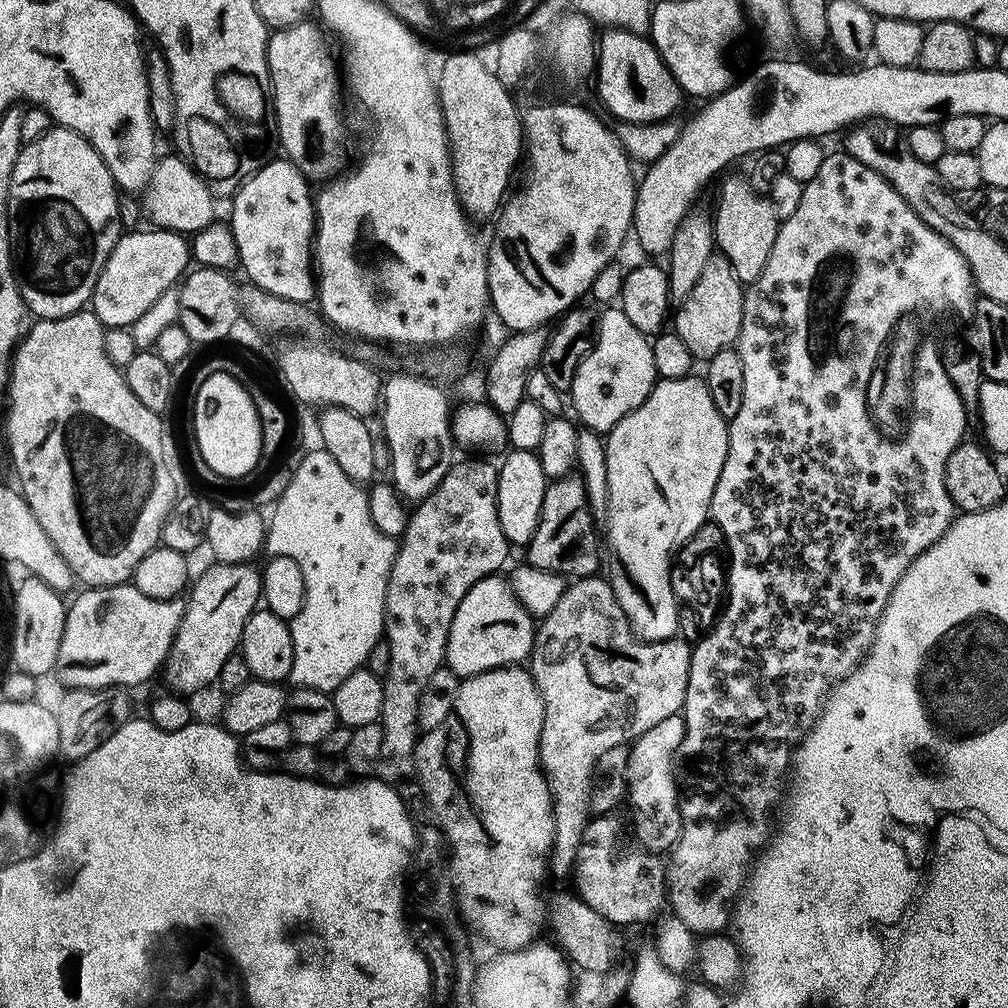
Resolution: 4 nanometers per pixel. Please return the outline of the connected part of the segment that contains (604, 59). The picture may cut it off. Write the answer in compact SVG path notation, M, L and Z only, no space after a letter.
M619 28L604 32L597 43L594 85L605 110L617 116L617 121L629 124L659 124L661 120L673 119L682 93L654 43L645 35Z

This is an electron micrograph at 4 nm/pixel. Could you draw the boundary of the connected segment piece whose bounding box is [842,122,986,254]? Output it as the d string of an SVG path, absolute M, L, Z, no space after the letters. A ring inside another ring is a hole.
M864 122L847 133L849 136L845 138L842 148L848 155L858 158L862 166L870 166L870 170L882 174L882 178L886 178L886 182L890 182L890 186L894 186L894 190L902 194L914 214L918 214L918 218L922 218L926 226L930 226L939 236L948 240L960 254L986 254L986 236L982 238L982 228L978 228L972 218L968 218L954 206L957 197L940 183L935 167L914 158L907 146L896 141L896 132L898 133L898 128L894 124Z

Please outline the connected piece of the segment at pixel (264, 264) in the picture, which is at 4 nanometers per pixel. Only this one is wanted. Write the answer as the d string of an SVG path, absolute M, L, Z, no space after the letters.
M275 158L269 159L267 162L260 165L260 169L257 172L252 173L241 183L240 188L237 189L236 195L231 197L230 204L232 204L232 228L230 228L230 235L234 238L236 245L238 246L240 254L239 265L244 268L244 272L249 276L251 283L255 287L266 290L270 294L274 294L280 298L286 298L292 302L298 302L299 304L308 304L309 301L317 295L318 284L314 279L314 241L316 238L316 206L314 203L313 189L308 189L310 184L309 177L305 176L300 171L298 165L293 164L291 160L287 158Z

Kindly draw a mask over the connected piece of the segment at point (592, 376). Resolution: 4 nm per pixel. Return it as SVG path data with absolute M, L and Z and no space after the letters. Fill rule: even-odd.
M608 306L599 313L592 349L580 360L572 374L572 408L583 427L607 434L626 414L638 410L652 393L658 379L654 370L652 342L638 330L619 306Z

